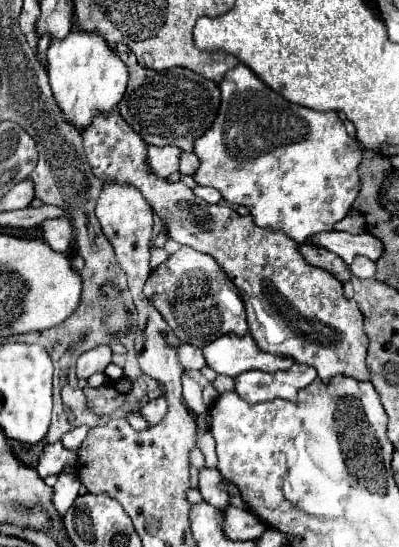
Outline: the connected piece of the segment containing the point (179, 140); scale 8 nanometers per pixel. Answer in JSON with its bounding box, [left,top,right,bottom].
[117,52,221,152]

